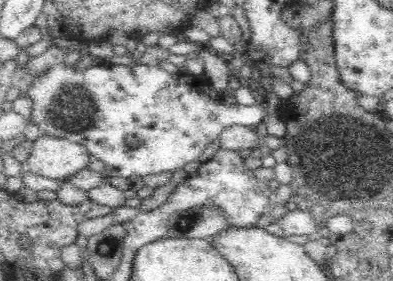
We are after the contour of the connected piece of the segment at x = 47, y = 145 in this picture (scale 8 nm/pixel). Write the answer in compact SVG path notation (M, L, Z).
M41 136L35 140L24 169L63 184L76 173L86 170L91 157L91 154L79 144Z

